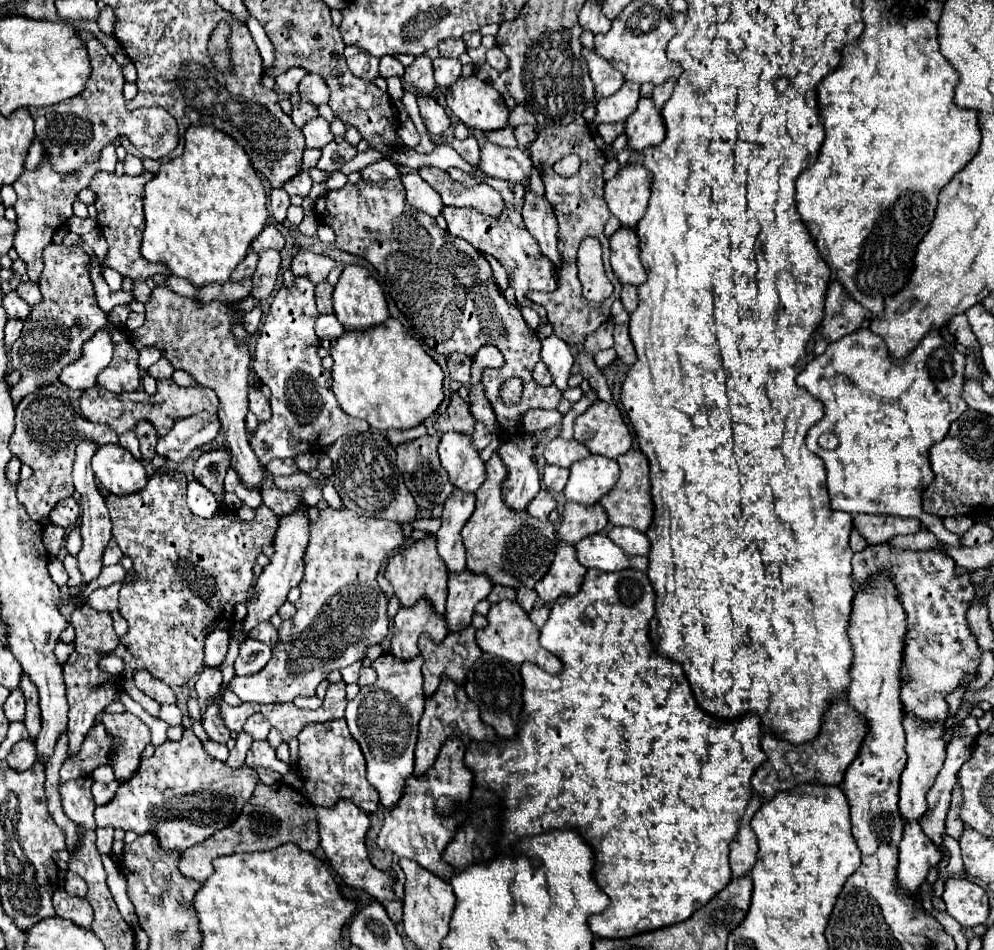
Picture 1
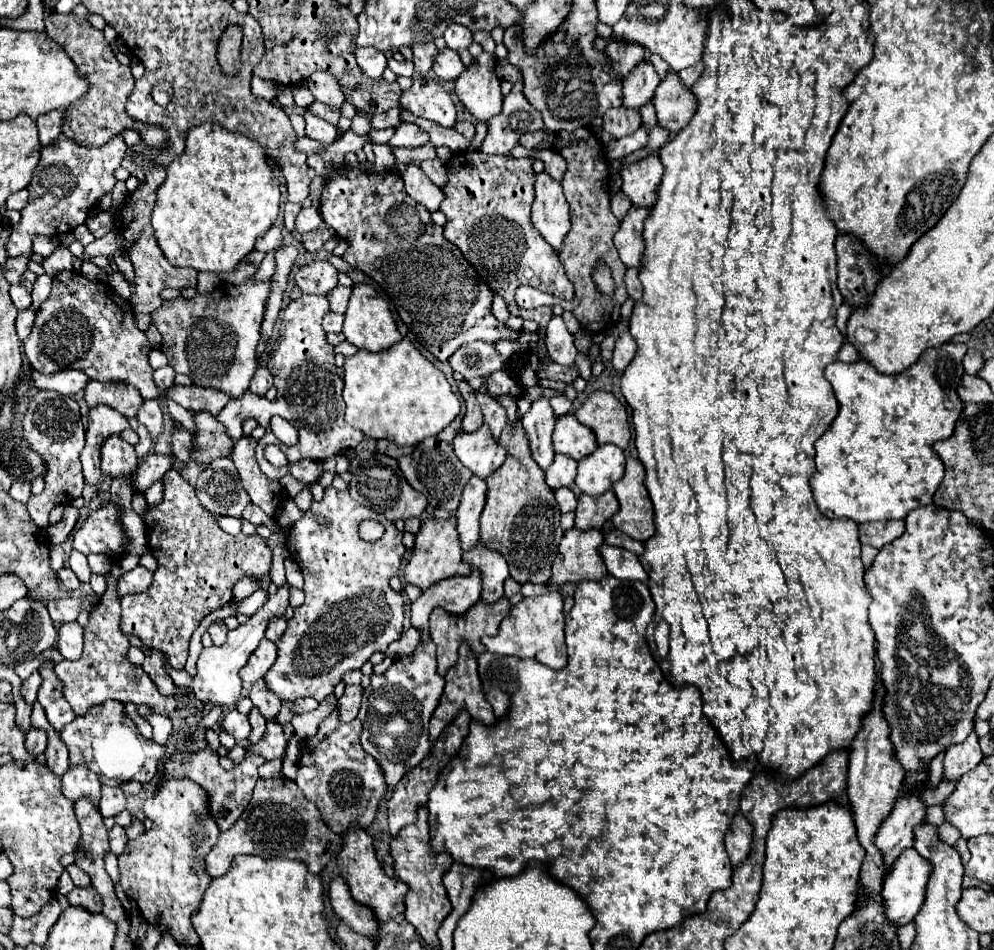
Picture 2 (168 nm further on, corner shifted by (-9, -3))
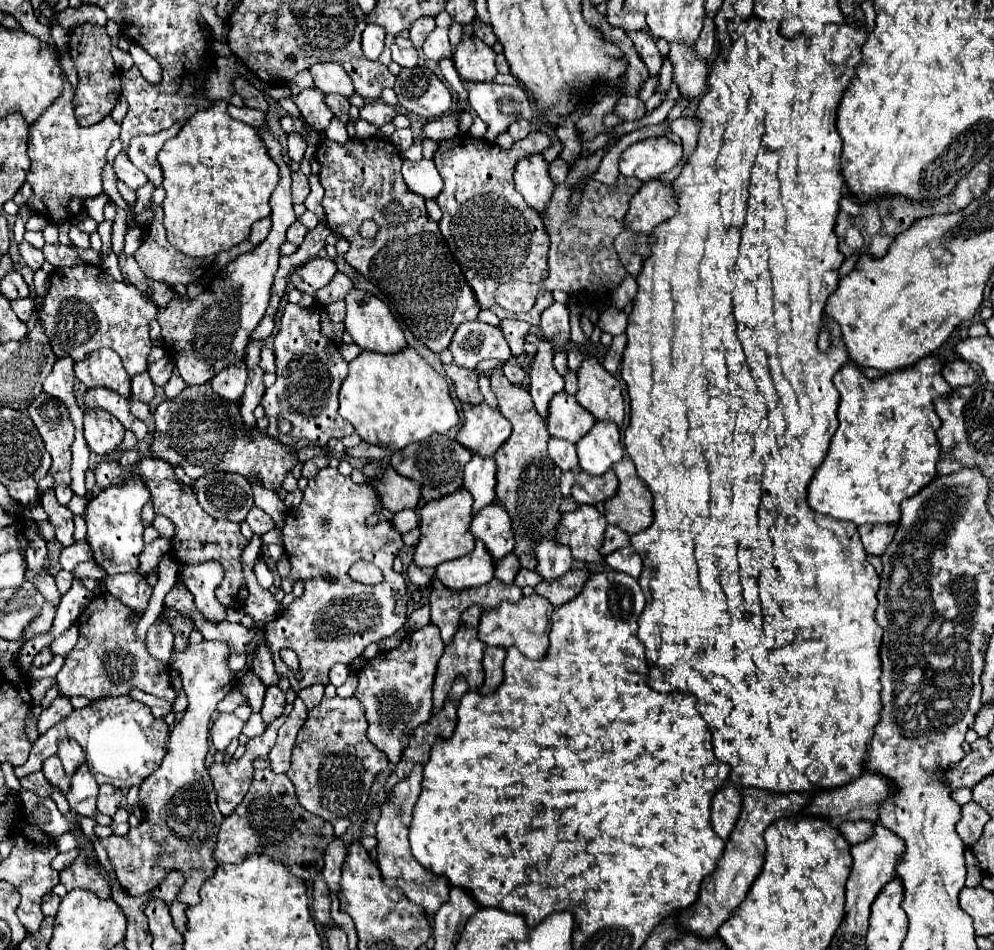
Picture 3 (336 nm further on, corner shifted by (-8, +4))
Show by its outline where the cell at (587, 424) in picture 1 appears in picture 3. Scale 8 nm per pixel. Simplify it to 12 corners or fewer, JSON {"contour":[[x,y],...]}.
{"contour":[[595,356],[579,370],[577,402],[623,424],[621,384]]}

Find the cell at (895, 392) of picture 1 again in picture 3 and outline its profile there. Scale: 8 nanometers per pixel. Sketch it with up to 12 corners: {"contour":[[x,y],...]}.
{"contour":[[937,358],[833,378],[813,512],[897,524],[937,474]]}

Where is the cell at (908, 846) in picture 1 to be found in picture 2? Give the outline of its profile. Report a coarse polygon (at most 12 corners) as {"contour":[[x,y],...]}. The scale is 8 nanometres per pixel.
{"contour":[[902,851],[884,881],[886,915],[906,925],[924,905],[932,863]]}

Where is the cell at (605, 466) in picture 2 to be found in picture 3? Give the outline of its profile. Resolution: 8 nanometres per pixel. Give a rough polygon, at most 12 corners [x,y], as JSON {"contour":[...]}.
{"contour":[[595,420],[577,442],[581,468],[601,476],[623,458],[615,422]]}

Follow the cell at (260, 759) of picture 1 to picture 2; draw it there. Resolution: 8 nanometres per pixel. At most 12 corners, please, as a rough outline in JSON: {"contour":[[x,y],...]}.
{"contour":[[268,723],[260,743],[248,747],[250,753],[266,761],[284,759],[286,739],[282,725]]}

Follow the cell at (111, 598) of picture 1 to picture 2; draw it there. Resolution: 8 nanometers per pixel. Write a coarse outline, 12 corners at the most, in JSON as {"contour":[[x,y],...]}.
{"contour":[[138,565],[118,579],[118,597],[146,591],[152,571]]}

